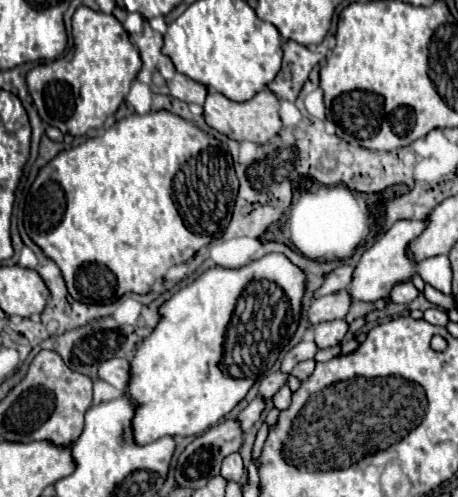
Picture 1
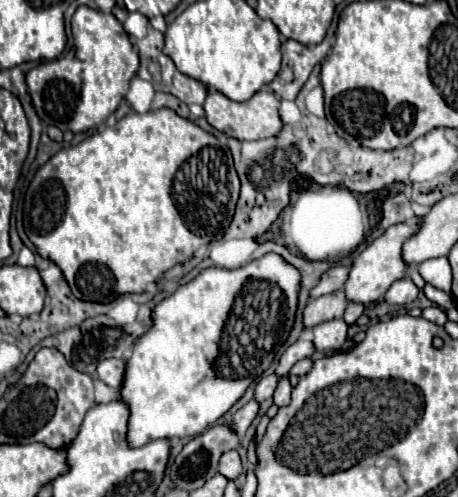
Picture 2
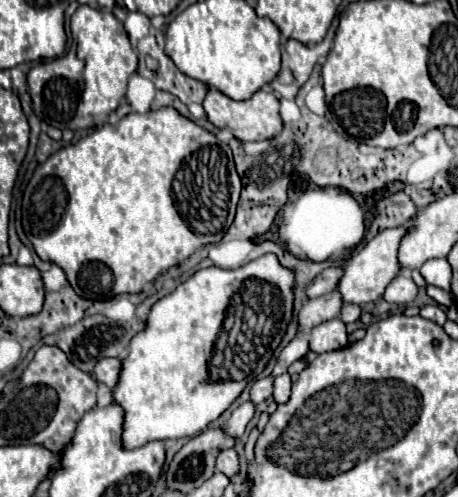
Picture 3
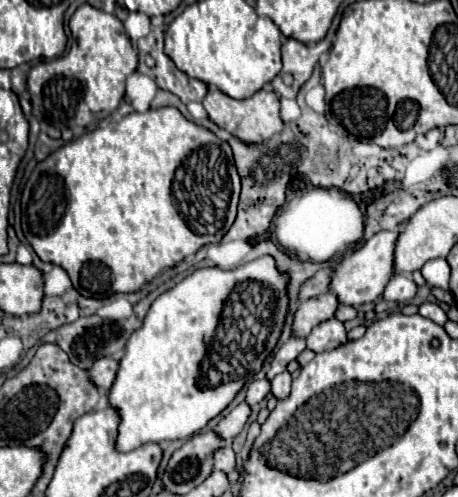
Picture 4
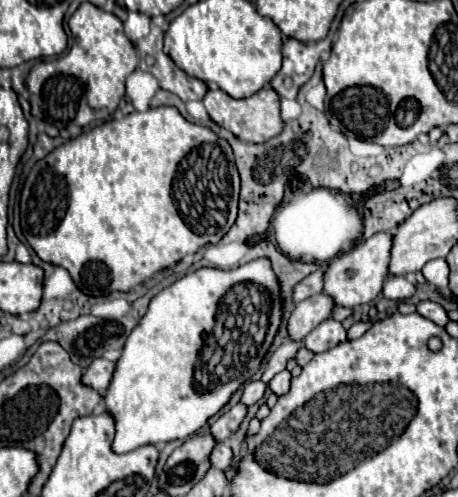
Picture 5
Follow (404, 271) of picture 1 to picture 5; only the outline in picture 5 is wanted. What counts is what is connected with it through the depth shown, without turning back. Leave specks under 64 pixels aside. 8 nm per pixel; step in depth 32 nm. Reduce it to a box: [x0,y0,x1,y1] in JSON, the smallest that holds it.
[322,232,392,308]

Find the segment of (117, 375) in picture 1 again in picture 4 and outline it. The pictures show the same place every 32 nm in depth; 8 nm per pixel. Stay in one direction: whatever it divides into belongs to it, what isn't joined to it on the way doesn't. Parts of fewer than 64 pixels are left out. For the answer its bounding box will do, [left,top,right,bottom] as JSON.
[88,358,118,390]

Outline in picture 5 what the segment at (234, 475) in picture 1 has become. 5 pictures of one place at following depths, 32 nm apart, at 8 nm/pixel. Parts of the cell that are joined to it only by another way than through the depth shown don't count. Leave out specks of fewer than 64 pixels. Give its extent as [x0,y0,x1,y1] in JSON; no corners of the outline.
[210,442,232,470]

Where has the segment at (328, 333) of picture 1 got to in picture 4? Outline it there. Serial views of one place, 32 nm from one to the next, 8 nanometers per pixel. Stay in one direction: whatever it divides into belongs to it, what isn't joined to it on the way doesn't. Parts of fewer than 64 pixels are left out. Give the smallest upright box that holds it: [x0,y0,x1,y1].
[306,318,348,352]

